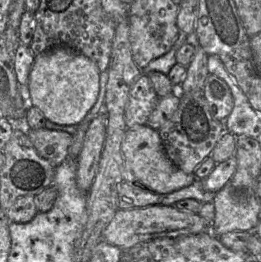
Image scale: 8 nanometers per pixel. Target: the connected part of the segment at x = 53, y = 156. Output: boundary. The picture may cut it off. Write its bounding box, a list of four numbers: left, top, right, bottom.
[27,129,72,167]

